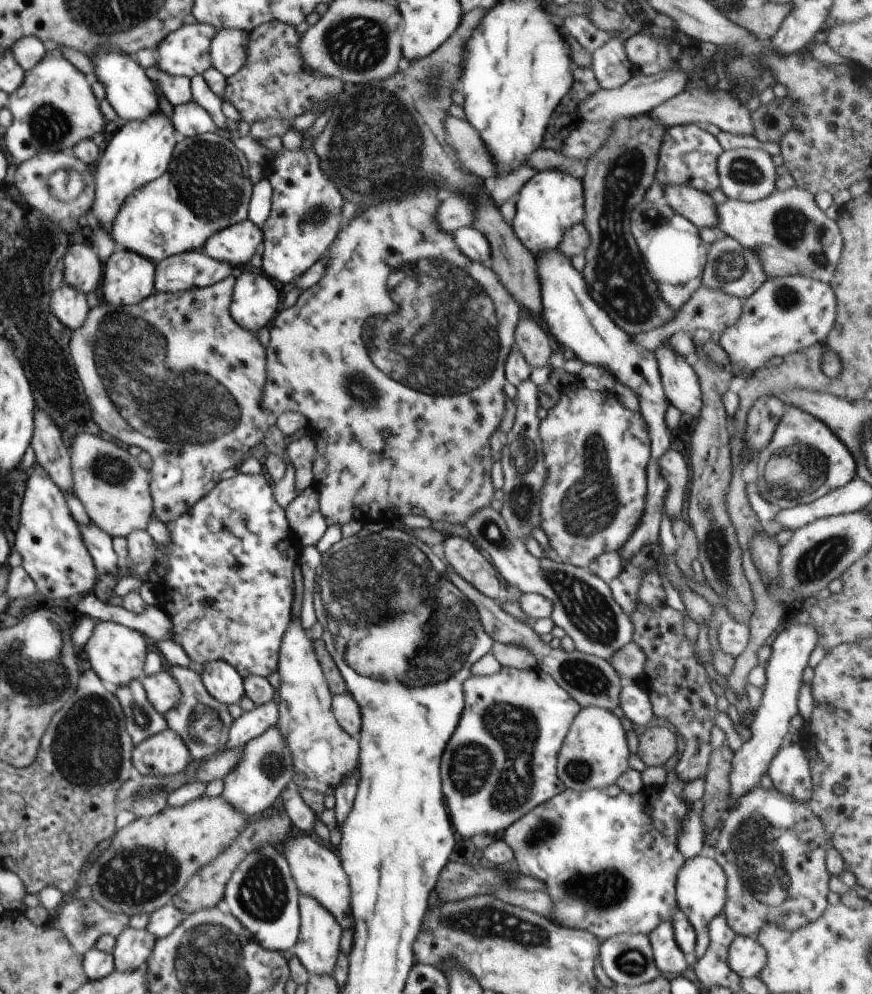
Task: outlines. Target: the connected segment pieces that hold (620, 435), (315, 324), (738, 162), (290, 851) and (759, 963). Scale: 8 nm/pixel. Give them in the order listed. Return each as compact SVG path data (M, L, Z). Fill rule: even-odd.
M576 383L573 386L564 388L556 406L552 407L544 420L539 424L539 435L543 442L543 455L547 468L547 475L540 492L540 531L544 531L549 540L549 546L558 560L583 569L588 568L594 559L603 552L618 551L619 548L630 538L634 529L641 522L645 511L647 495L647 466L651 457L651 440L646 421L639 412L634 412L625 408L617 400L614 392L596 392L586 388L584 384Z
M440 181L435 185L423 184L422 188L418 188L403 199L388 199L378 204L371 204L360 216L356 215L348 224L342 226L332 243L331 250L324 256L328 262L324 276L314 286L302 291L296 304L284 308L274 318L274 324L270 328L271 338L265 350L267 381L263 388L261 405L278 417L283 412L292 411L307 418L309 434L316 449L313 460L313 482L319 494L322 516L328 525L336 523L342 526L347 522L358 520L363 523L382 522L388 526L406 514L415 514L426 516L431 522L441 520L450 527L451 524L465 524L475 512L490 507L492 500L499 496L492 485L492 475L490 475L497 455L493 452L489 440L499 429L505 413L506 398L502 391L503 384L506 382L505 362L514 350L515 330L523 316L523 311L504 288L490 265L472 261L458 250L452 233L441 231L437 223L437 212L443 200L440 196L442 186ZM362 336L368 338L368 344L362 342ZM416 390L432 396L424 396Z
M763 149L723 150L717 160L719 188L729 199L738 199L747 203L758 202L775 191L776 169L772 163L772 156Z
M294 832L280 847L288 861L290 872L295 880L300 896L314 897L345 928L353 928L354 917L351 914L351 888L349 876L343 869L337 852L326 848L325 843L315 835Z
M736 935L728 949L727 963L739 977L757 976L766 961L766 951L755 936Z

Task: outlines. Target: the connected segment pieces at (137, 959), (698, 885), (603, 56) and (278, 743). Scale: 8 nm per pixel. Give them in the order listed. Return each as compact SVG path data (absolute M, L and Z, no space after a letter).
M126 927L116 938L113 957L116 971L133 971L147 962L156 938L146 927Z
M703 853L698 856L686 859L682 868L678 871L675 884L677 903L679 909L686 914L686 918L694 927L697 943L691 962L698 960L708 948L709 924L710 921L723 912L727 899L727 876L724 869L716 862L711 854Z
M634 28L624 29L605 45L592 53L591 69L602 89L615 89L628 82L632 76L625 40L634 34Z
M278 724L271 726L262 735L250 739L241 747L241 752L237 767L223 778L224 790L221 795L250 820L272 806L274 800L278 800L278 796L292 785L295 770L291 750L279 731Z

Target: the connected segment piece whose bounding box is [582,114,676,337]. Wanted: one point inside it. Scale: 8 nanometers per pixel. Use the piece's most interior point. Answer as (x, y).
(616, 178)

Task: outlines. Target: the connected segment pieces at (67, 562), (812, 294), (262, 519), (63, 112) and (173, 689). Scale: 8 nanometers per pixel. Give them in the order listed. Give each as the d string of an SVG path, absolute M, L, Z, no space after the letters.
M39 465L30 476L20 509L20 526L12 551L22 556L23 569L34 580L50 606L67 603L70 596L92 592L98 580L93 558L84 544L80 524L72 518L65 494Z
M802 275L774 277L743 299L740 318L724 329L719 343L728 353L734 375L750 377L755 370L769 364L774 356L785 357L825 342L836 315L837 298L828 283Z
M238 472L230 479L222 479L205 497L202 497L188 512L179 516L176 520L167 525L171 534L171 543L168 546L158 545L158 551L162 551L167 556L167 573L163 580L152 583L158 606L170 617L173 624L173 638L192 662L198 664L212 663L214 661L224 661L231 664L241 677L258 675L266 677L272 672L276 672L279 661L280 645L287 626L291 621L291 604L294 596L294 567L300 564L302 544L291 530L288 524L285 510L278 505L274 499L273 488L264 479L264 475L247 475Z
M64 57L61 60L42 59L36 66L25 71L23 83L9 96L6 108L13 114L13 123L7 128L4 148L8 157L23 163L43 152L72 149L80 141L103 134L108 123L100 111L98 100L92 93L91 80Z
M160 669L156 674L144 675L140 681L148 700L161 715L173 709L180 700L180 685L168 670Z

